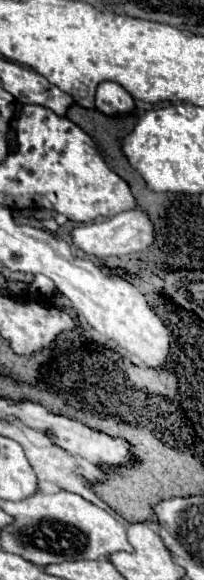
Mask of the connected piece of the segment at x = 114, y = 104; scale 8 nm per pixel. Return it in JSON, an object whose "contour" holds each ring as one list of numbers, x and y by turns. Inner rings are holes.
{"contour":[[104,81,98,85,96,107,110,117,116,117,118,113,130,115,136,111,132,95,124,87,120,87,118,83,112,83,112,81]]}

